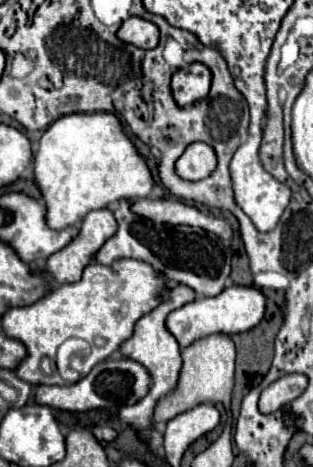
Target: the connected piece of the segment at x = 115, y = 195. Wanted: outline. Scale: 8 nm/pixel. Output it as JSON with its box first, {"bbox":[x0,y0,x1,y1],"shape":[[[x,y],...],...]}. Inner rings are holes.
{"bbox":[34,112,154,230],"shape":[[[110,112],[66,114],[54,120],[40,136],[34,178],[46,204],[46,224],[54,230],[78,226],[86,212],[110,202],[146,198],[154,184],[144,158]]]}

